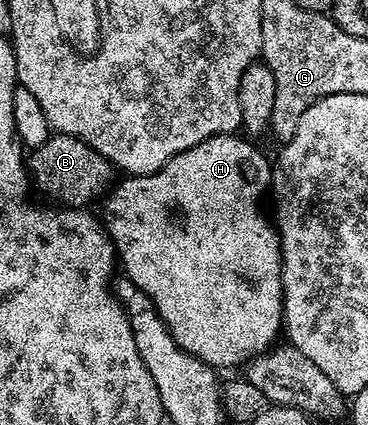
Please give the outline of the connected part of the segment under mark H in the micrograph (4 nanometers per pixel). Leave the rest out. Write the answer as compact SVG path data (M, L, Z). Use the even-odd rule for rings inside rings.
M216 133L207 137L202 143L174 155L156 173L143 175L128 175L120 186L107 194L104 205L104 217L102 224L108 238L116 246L119 264L123 272L131 281L139 287L144 294L154 303L156 313L167 325L170 335L187 353L192 353L198 360L205 361L217 371L228 369L231 365L243 366L261 353L267 353L277 344L282 333L284 319L284 288L282 287L282 263L280 262L280 235L274 228L273 222L268 221L260 214L260 192L269 188L272 180L272 165L251 145L243 141L236 133Z

